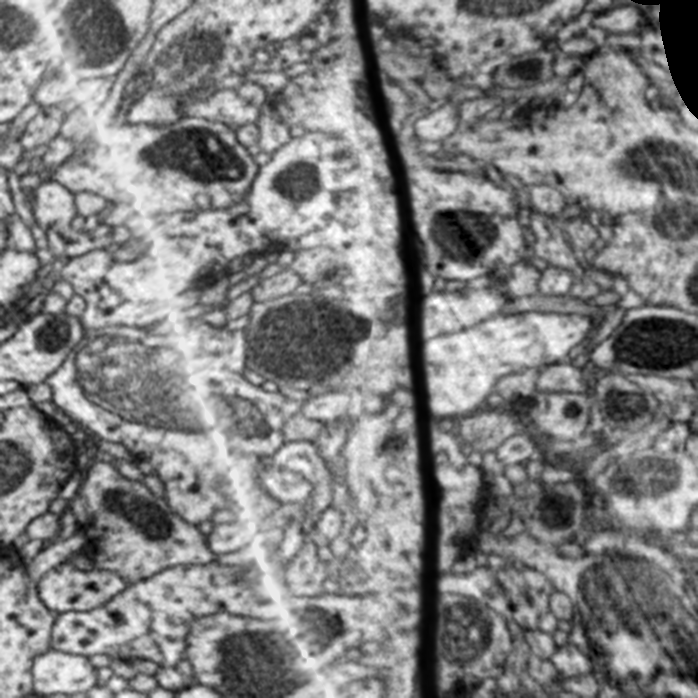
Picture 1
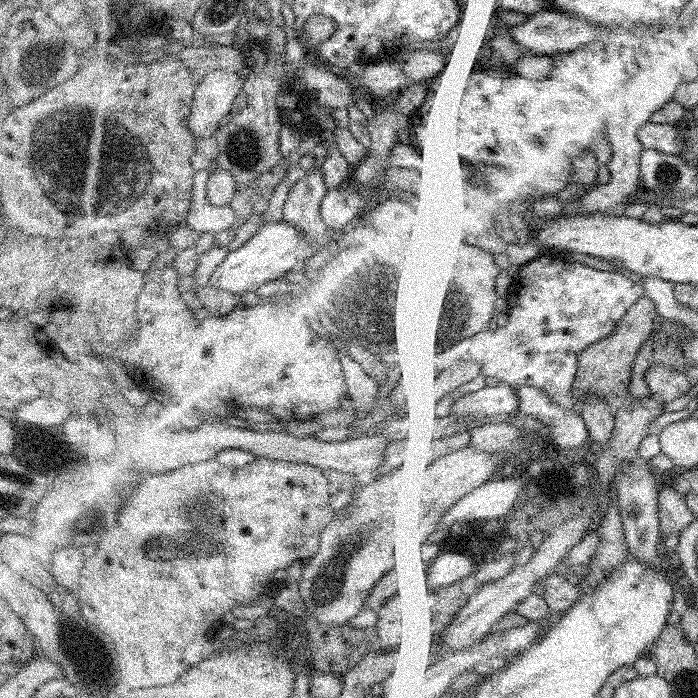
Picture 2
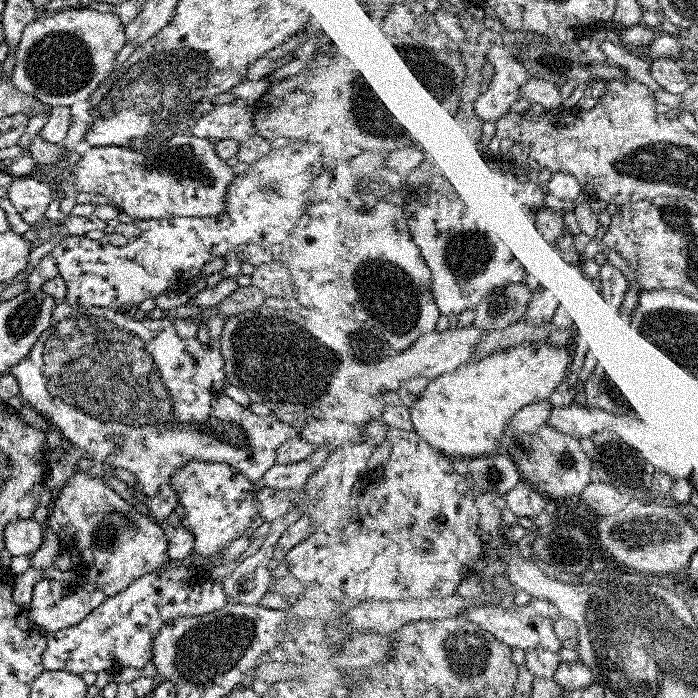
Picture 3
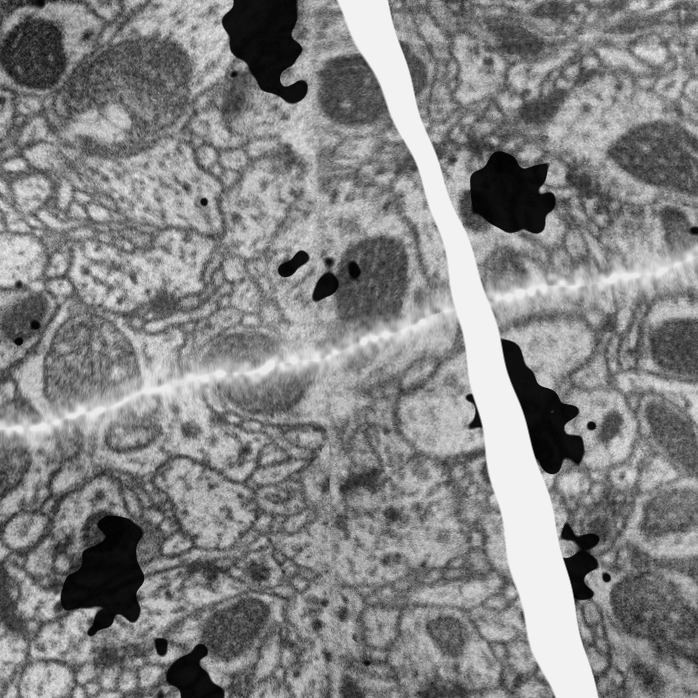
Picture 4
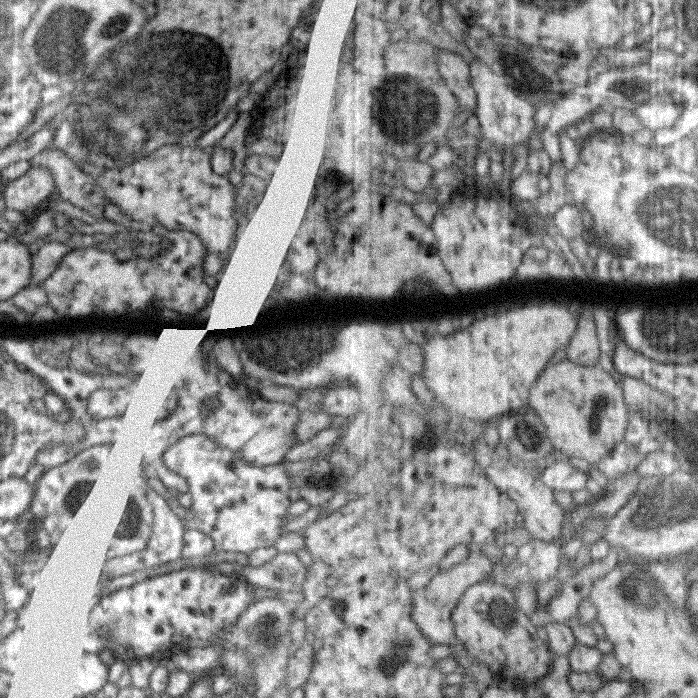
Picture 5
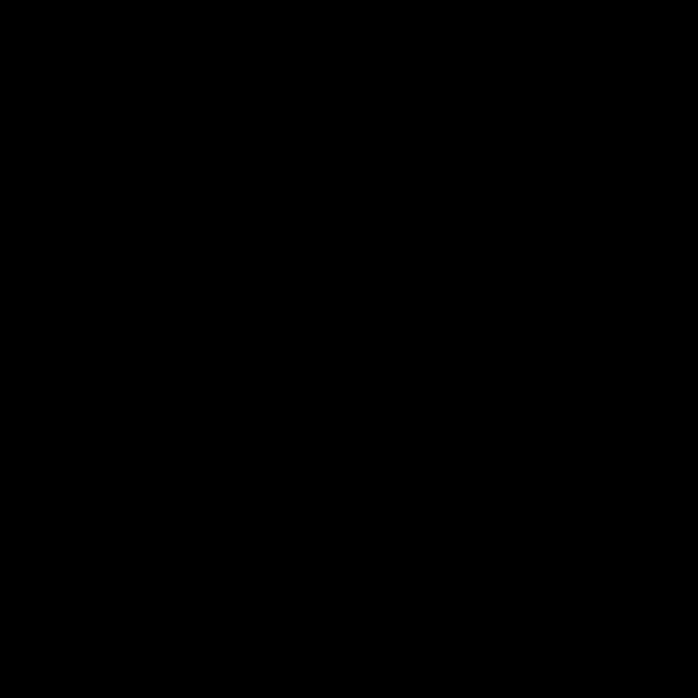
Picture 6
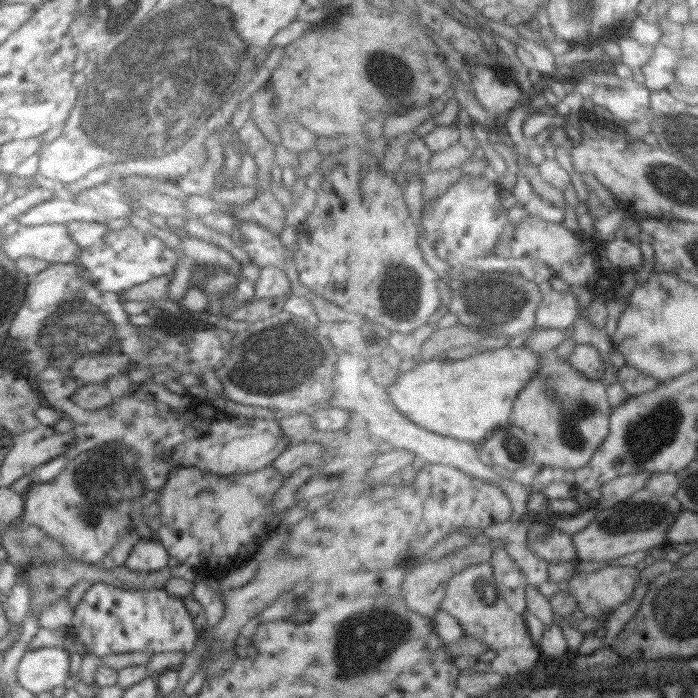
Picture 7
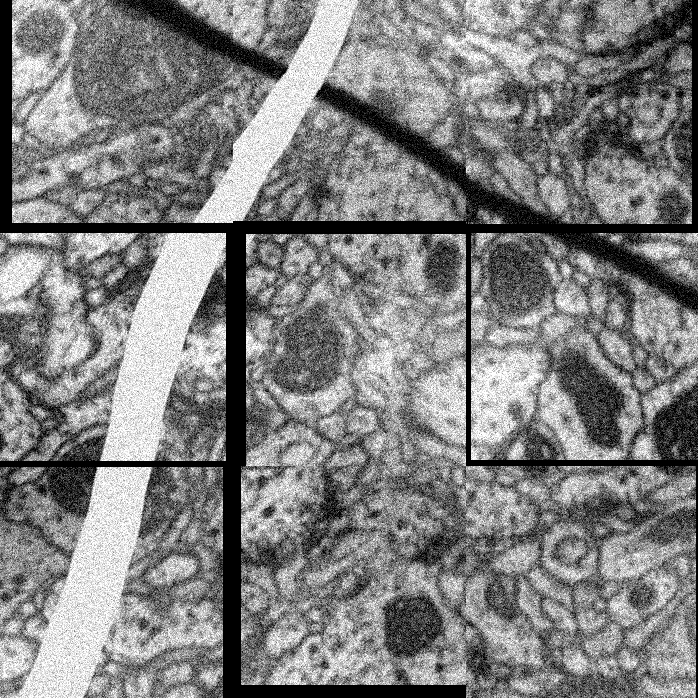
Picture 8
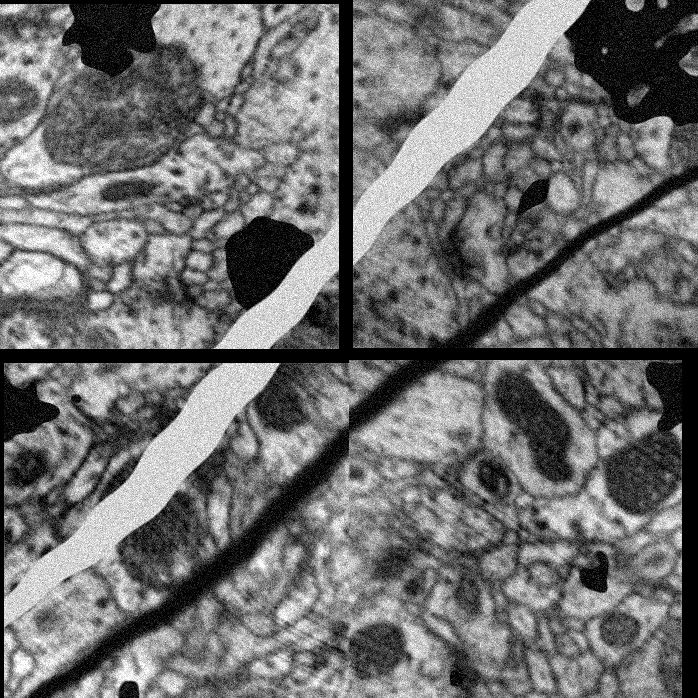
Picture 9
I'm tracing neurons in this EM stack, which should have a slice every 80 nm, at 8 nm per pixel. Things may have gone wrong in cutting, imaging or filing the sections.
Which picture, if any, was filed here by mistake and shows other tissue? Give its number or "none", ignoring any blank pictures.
2

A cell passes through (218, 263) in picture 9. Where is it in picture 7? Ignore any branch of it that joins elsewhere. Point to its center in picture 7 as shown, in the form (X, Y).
(272, 282)

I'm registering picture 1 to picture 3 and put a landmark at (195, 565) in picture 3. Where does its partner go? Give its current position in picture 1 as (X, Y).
(242, 568)

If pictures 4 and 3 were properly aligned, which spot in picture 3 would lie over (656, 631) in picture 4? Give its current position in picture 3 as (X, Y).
(641, 639)

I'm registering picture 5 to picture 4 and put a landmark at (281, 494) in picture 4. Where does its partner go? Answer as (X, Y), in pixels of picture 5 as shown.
(315, 475)

